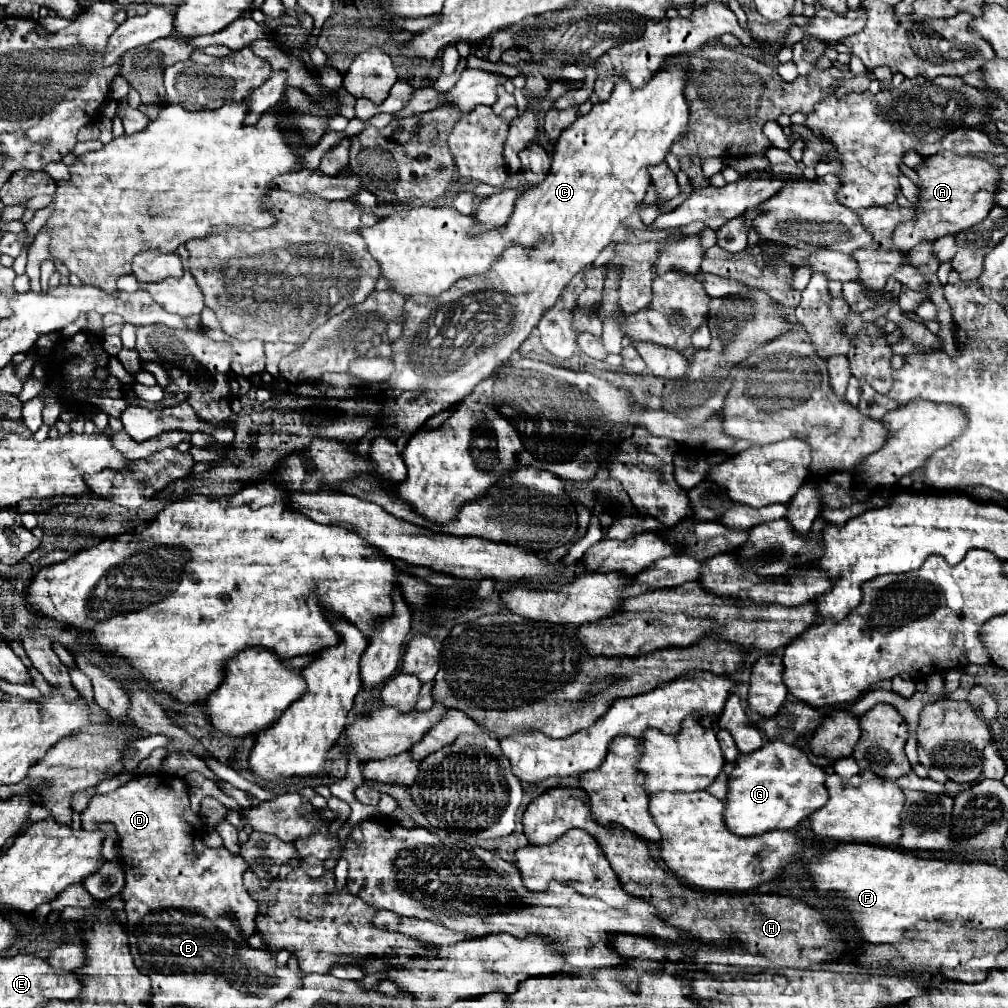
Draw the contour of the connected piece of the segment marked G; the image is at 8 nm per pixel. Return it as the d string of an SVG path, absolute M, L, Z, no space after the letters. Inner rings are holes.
M769 741L759 751L739 755L735 769L727 775L727 799L723 811L727 829L739 837L757 837L773 829L795 829L797 823L827 803L825 777L821 767L811 765L805 751L781 741Z

